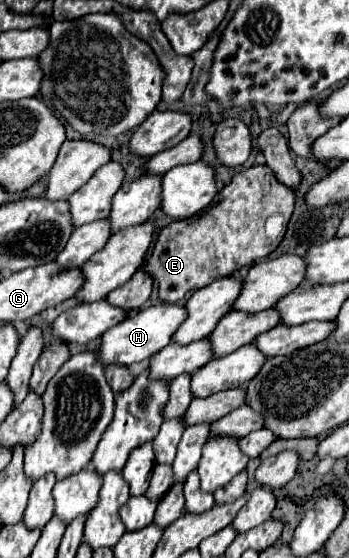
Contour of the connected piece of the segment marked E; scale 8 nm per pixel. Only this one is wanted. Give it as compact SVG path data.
M253 165L239 171L231 183L221 189L221 195L221 201L211 203L203 215L173 221L161 229L153 255L141 269L159 281L159 295L163 301L177 303L187 291L201 289L217 277L229 277L241 267L267 257L281 243L283 235L275 239L267 235L265 221L281 211L285 225L295 205L295 191L279 183L267 165Z

